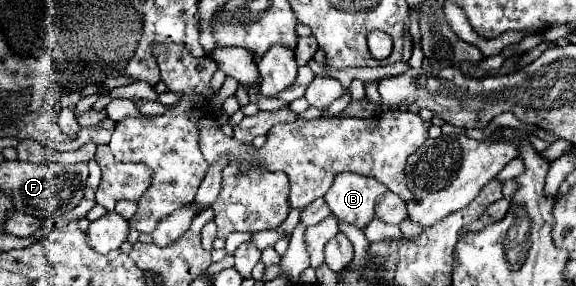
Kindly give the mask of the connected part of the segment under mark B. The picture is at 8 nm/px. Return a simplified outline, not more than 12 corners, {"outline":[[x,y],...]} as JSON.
{"outline":[[339,173],[325,201],[339,223],[365,229],[387,187]]}

